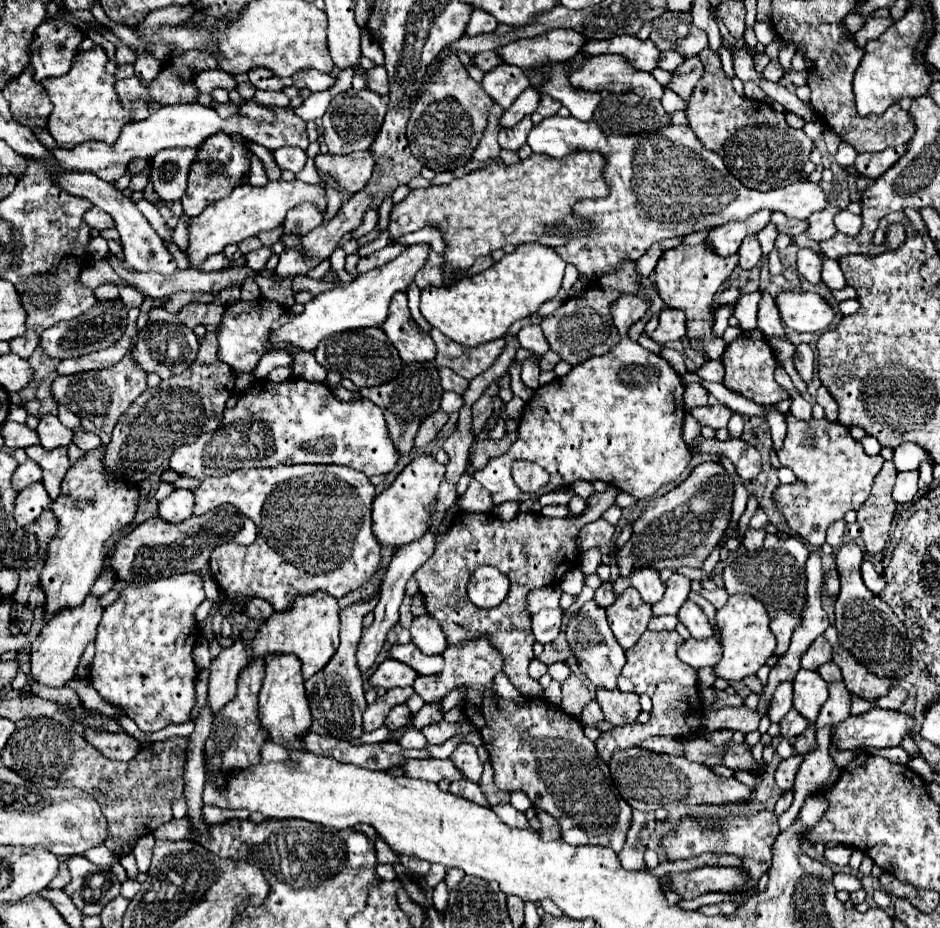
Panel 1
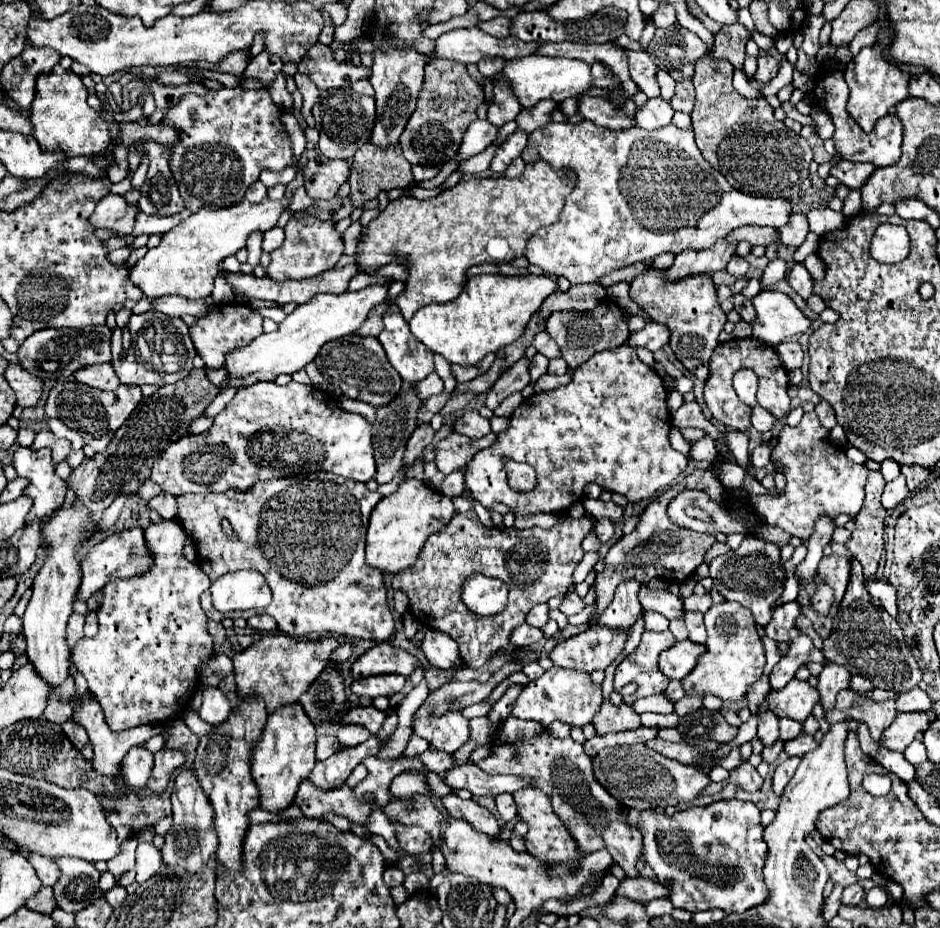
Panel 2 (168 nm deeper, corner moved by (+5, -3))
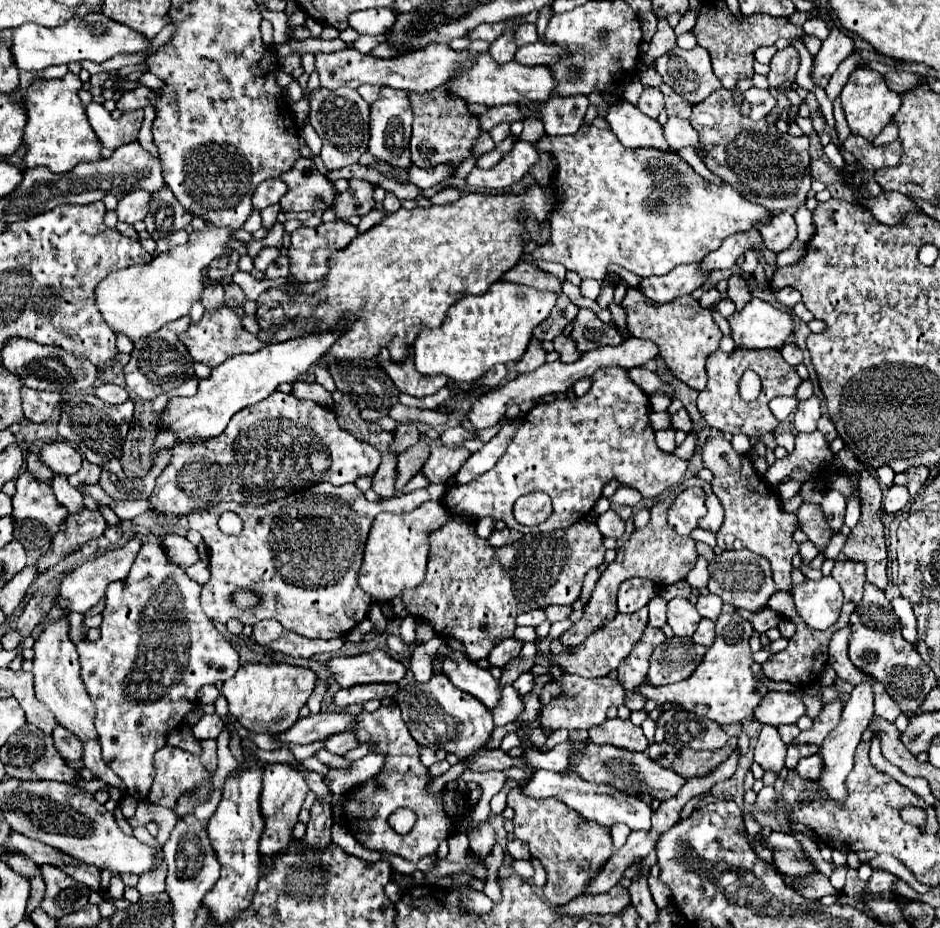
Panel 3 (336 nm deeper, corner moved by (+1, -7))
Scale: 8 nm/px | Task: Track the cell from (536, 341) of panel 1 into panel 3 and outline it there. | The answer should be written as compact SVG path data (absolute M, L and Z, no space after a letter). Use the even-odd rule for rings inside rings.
M565 335L555 337L553 345L555 345L555 351L559 353L559 361L563 361L563 363L571 363L571 361L577 361L581 357L581 353L575 349L573 339L567 339Z

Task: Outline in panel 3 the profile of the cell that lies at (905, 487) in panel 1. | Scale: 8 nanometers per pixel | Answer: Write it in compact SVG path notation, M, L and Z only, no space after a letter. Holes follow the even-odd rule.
M893 485L883 497L883 509L887 513L897 513L909 503L909 491L903 485Z

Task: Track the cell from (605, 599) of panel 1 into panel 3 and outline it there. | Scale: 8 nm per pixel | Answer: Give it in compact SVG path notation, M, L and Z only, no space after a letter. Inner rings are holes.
M551 605L551 607L545 609L545 613L547 613L547 619L549 619L549 621L561 621L561 619L567 619L567 617L573 613L573 609L571 609L571 607Z

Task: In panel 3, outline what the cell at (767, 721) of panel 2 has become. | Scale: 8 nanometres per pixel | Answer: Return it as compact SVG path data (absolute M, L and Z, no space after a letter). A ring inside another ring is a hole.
M763 725L757 745L755 745L755 761L767 771L775 771L779 773L781 767L785 765L785 751L787 745L779 739L779 731L777 727L771 725Z

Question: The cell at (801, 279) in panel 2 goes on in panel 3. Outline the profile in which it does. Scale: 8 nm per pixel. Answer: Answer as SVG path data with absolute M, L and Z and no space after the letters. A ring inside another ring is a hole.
M783 287L783 289L775 291L775 297L777 297L779 303L783 303L783 305L787 305L787 307L795 307L795 305L801 301L799 291L795 291L793 287Z

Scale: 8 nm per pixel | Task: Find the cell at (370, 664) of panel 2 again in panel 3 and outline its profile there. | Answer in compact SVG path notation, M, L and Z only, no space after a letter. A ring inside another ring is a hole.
M381 649L355 657L335 657L327 661L327 667L341 687L363 683L399 683L407 673L407 667L401 661Z

